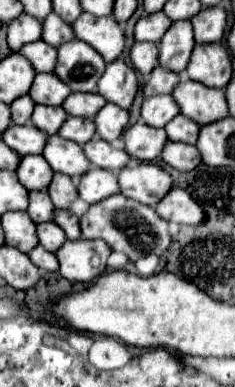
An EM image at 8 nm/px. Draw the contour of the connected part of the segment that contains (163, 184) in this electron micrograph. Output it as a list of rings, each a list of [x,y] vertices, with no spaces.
[[[136,161],[136,165],[124,167],[118,175],[118,183],[122,195],[132,197],[134,201],[140,201],[150,207],[156,207],[162,197],[174,187],[172,177],[162,167],[144,161]]]

